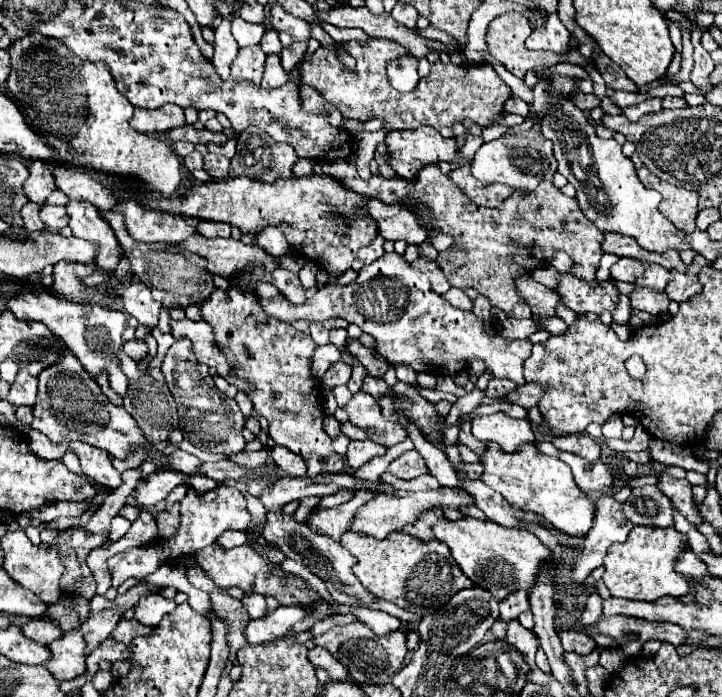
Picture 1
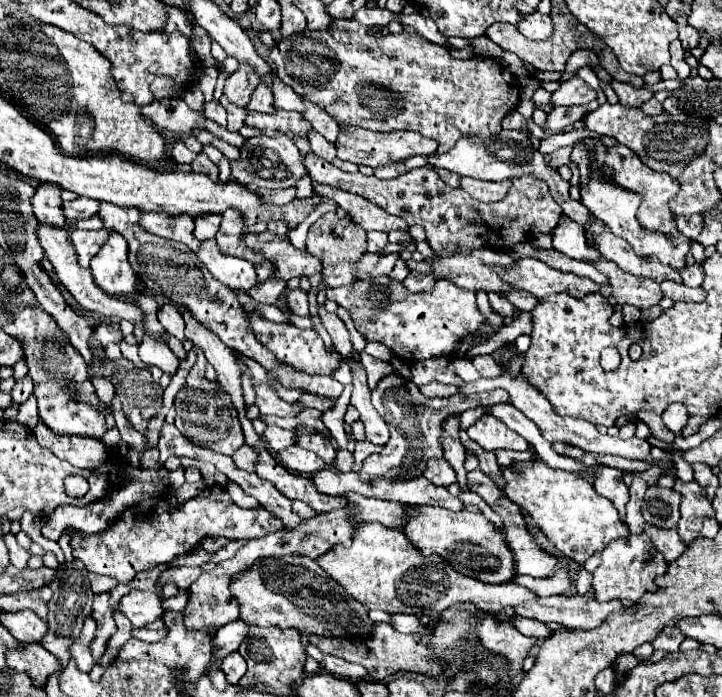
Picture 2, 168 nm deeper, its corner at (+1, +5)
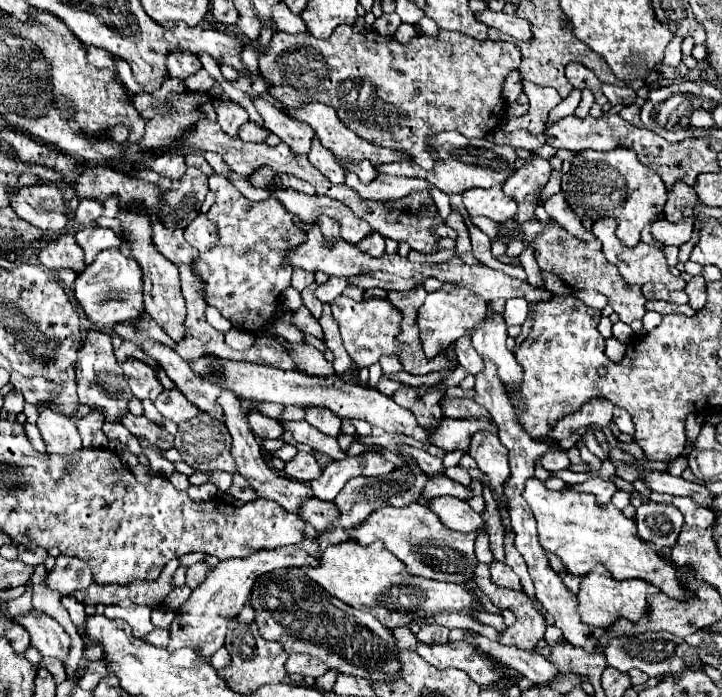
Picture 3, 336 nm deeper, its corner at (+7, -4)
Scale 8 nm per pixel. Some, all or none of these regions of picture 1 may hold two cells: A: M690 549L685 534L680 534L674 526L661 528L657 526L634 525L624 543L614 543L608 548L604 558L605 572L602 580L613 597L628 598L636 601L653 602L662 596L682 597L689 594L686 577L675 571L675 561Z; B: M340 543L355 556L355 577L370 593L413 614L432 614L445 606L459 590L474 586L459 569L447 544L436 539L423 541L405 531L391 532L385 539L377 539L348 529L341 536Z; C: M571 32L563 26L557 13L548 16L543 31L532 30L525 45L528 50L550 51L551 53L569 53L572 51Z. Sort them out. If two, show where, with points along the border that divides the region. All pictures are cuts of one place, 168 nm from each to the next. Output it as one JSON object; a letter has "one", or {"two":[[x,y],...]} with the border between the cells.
{"A":"one","B":"one","C":"one"}

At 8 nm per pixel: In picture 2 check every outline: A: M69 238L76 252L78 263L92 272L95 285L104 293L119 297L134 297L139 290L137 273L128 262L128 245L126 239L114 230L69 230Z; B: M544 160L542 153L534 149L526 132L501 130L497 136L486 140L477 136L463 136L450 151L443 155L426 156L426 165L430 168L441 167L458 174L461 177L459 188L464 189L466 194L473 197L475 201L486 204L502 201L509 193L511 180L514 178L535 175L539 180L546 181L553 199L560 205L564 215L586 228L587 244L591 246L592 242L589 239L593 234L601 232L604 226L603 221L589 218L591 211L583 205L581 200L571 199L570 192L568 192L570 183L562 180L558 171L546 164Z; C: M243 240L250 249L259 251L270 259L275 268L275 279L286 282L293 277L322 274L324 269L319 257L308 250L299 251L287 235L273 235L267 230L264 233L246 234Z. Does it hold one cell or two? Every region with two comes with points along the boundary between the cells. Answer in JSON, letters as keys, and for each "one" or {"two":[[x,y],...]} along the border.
{"A":{"two":[[112,230],[89,261],[89,267]]},"B":{"two":[[461,178],[463,176],[470,176],[472,178],[494,181],[503,178],[510,180]]},"C":"one"}

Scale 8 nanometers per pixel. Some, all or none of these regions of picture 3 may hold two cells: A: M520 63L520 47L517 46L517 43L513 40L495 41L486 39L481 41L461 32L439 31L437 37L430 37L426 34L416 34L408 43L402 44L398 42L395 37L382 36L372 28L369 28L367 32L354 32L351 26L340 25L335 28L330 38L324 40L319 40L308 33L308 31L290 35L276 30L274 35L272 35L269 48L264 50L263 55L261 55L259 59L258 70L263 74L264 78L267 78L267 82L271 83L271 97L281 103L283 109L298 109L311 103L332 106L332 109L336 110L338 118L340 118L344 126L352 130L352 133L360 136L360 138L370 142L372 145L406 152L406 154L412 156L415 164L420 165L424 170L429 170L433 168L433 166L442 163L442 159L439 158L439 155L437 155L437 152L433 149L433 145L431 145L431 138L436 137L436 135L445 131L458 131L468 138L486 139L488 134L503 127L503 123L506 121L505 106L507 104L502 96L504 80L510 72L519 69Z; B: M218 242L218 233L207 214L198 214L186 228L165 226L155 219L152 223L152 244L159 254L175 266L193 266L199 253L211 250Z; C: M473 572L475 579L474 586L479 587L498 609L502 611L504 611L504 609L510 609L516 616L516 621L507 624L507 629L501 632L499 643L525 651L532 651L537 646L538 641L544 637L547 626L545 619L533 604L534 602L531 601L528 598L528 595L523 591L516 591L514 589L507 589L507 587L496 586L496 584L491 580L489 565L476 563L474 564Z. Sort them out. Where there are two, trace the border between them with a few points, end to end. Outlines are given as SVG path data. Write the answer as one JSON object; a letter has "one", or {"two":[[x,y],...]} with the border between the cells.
{"A":"one","B":{"two":[[185,228],[183,230],[184,238],[198,253]]},"C":"one"}

